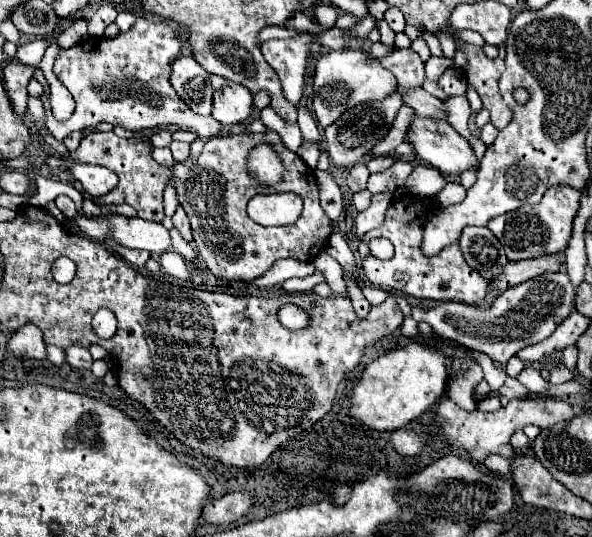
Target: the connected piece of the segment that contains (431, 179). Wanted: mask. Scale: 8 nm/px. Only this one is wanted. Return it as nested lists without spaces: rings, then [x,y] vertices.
[[[415,166],[409,176],[409,186],[405,186],[417,198],[431,198],[447,184],[445,176],[431,166]]]

